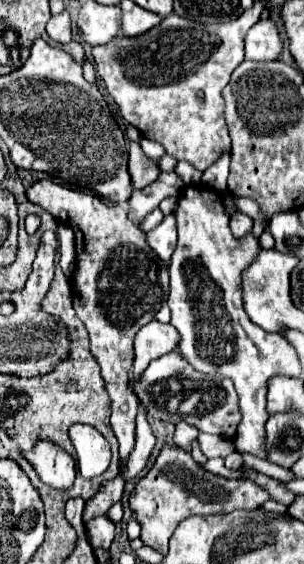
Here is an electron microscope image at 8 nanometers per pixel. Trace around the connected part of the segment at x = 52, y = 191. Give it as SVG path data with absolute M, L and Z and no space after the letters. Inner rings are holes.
M36 181L26 189L28 201L46 209L54 219L66 215L68 227L76 233L76 269L72 275L74 311L86 325L90 337L90 353L100 365L102 379L110 397L110 423L120 443L120 471L114 479L100 485L98 493L86 501L84 521L104 515L124 491L124 471L128 455L136 445L136 413L138 399L126 387L132 369L132 341L140 327L150 323L168 299L168 267L154 255L146 243L146 233L128 221L122 205L110 205L100 195L71 188L52 181ZM96 235L96 239L94 239ZM118 239L118 245L116 245ZM94 245L94 247L92 247Z

